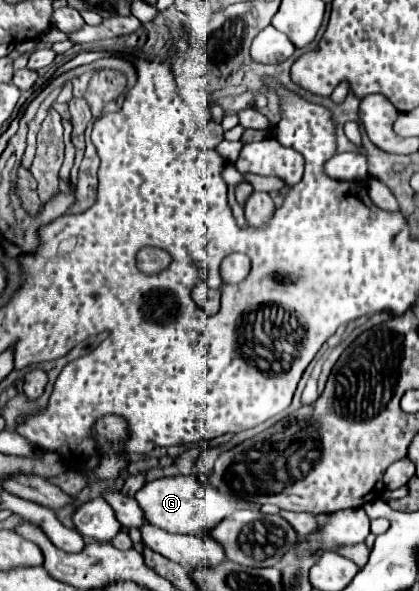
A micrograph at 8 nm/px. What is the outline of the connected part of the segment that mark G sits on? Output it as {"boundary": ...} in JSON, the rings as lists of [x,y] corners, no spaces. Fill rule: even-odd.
{"boundary":[[[175,475],[147,481],[137,493],[135,501],[139,503],[143,517],[149,525],[165,529],[167,533],[191,533],[205,535],[213,525],[223,521],[235,511],[235,505],[229,495],[219,493],[213,485],[201,485],[195,475]]]}

